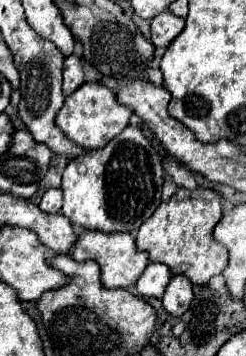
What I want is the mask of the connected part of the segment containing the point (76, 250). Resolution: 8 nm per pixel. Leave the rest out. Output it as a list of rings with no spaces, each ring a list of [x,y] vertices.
[[[83,229],[83,233],[77,235],[77,241],[73,245],[71,257],[77,259],[77,261],[85,261],[85,259],[97,261],[99,267],[101,267],[101,283],[107,289],[133,285],[141,277],[141,273],[145,271],[145,267],[149,263],[149,255],[145,251],[137,249],[133,235],[127,233],[127,231],[121,231],[121,233],[101,233],[101,231]]]

